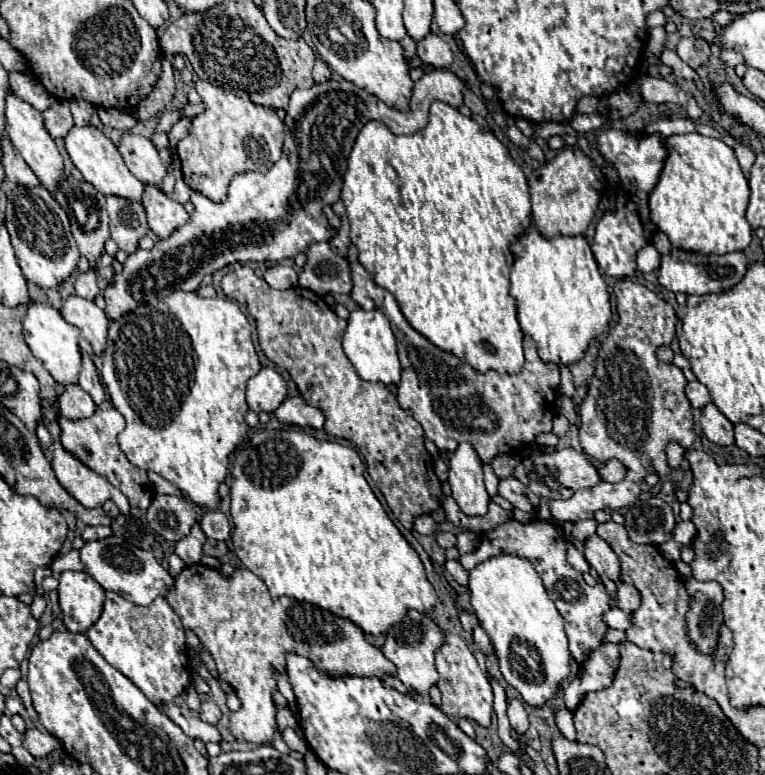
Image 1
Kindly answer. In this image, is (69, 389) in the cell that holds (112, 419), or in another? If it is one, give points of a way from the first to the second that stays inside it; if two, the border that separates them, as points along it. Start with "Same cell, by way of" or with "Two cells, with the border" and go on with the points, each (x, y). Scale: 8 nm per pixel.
Two cells, with the border (59, 415), (65, 416), (66, 418), (70, 418), (70, 420), (90, 418), (90, 416), (94, 415), (94, 412), (97, 410), (97, 408)

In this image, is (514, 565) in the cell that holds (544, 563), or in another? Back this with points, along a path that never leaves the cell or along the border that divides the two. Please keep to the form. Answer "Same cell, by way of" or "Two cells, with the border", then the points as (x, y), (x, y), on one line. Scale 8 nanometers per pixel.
Two cells, with the border (488, 560), (488, 558), (502, 552), (529, 558), (534, 568), (536, 568), (536, 572), (540, 574), (546, 591)

